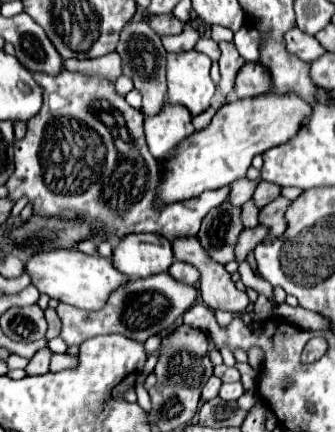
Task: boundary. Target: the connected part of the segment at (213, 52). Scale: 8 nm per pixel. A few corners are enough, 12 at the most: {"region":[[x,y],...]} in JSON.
{"region":[[200,37],[194,49],[212,61],[220,57],[218,43]]}

